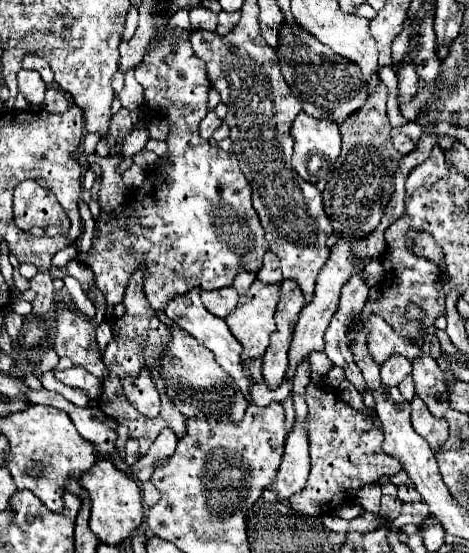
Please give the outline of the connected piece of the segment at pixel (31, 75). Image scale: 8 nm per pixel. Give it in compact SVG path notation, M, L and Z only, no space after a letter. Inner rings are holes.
M20 70L18 72L18 90L30 104L42 104L46 84L40 80L40 74L34 70Z

